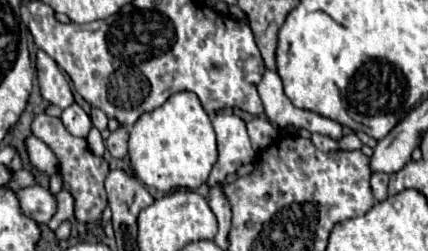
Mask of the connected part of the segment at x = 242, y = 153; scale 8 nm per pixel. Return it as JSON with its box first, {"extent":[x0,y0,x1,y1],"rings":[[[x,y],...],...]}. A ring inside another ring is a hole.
{"extent":[208,114,254,186],"rings":[[[216,114],[212,120],[218,144],[218,160],[210,172],[208,186],[224,182],[224,178],[238,170],[238,166],[254,160],[254,150],[246,132],[246,124],[236,114]]]}

